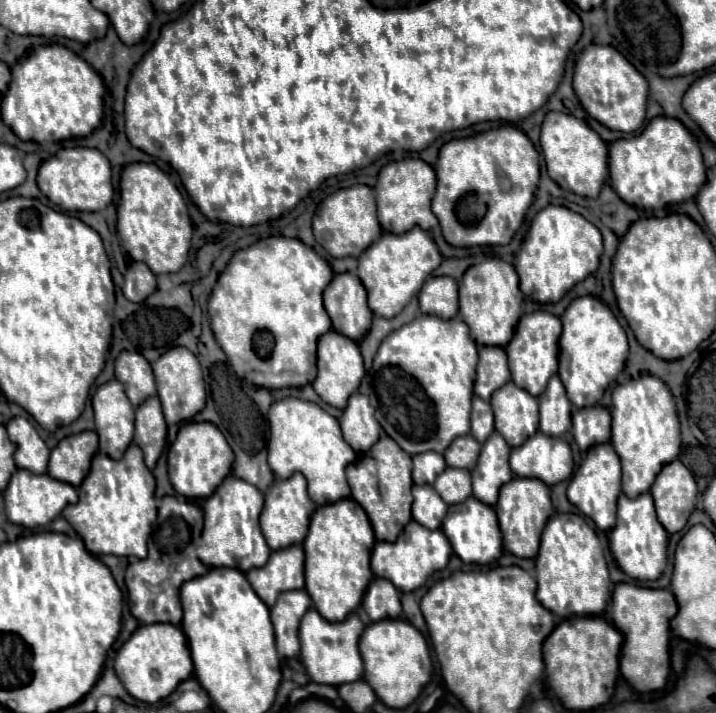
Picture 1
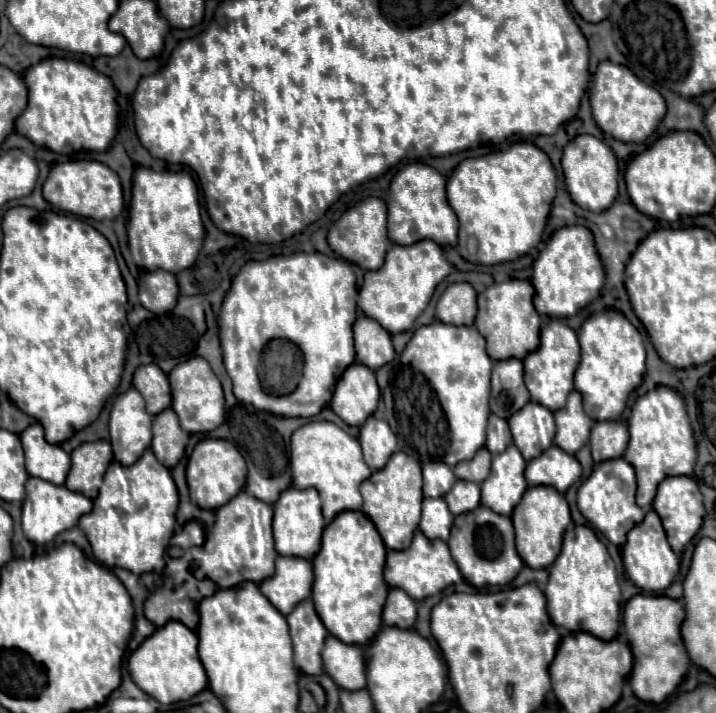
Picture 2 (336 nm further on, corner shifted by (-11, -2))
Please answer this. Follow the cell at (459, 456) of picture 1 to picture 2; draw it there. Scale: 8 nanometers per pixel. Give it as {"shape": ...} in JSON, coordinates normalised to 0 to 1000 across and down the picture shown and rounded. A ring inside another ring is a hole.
{"shape":[[[675,627],[675,630],[666,633],[666,638],[661,644],[638,649],[633,655],[633,661],[635,661],[638,672],[672,677],[683,666],[683,661],[686,661],[686,635]]]}

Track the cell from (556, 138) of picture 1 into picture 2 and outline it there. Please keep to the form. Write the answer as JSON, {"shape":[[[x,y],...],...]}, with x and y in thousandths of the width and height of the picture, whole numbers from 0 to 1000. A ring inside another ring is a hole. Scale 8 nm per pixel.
{"shape":[[[806,189],[800,198],[792,201],[784,223],[786,240],[789,240],[789,259],[797,273],[797,279],[820,296],[845,296],[856,288],[862,276],[862,251],[865,251],[865,234],[856,212],[837,198],[828,189]]]}

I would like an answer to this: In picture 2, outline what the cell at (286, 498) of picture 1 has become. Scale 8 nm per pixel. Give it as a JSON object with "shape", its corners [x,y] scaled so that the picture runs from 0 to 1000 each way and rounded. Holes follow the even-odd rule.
{"shape":[[[404,683],[392,691],[390,703],[381,708],[381,750],[384,750],[384,770],[390,778],[418,778],[423,784],[437,784],[446,773],[448,748],[454,739],[454,728],[448,722],[448,700],[446,691],[434,686],[412,686]]]}

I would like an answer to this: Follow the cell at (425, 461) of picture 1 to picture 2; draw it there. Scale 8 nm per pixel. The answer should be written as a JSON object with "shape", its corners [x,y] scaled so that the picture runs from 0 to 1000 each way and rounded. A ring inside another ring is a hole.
{"shape":[[[596,649],[591,652],[591,694],[594,697],[619,697],[635,677],[633,658],[622,649]]]}

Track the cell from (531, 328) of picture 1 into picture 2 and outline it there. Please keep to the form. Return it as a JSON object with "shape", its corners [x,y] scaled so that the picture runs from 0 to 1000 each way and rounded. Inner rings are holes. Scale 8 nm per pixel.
{"shape":[[[770,447],[756,461],[756,487],[730,504],[733,540],[742,551],[742,562],[758,565],[758,571],[778,576],[786,571],[792,554],[800,548],[800,526],[809,512],[809,478],[806,467],[789,453]]]}

